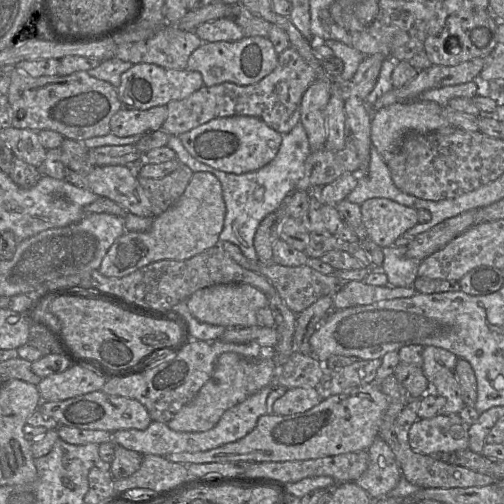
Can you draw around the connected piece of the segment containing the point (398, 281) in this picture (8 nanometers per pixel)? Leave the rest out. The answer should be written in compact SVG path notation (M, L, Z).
M391 245L389 247L382 248L382 252L384 255L384 260L380 268L374 268L374 269L380 269L382 270L388 278L388 285L392 287L412 287L413 282L417 277L417 268L418 265L422 260L415 260L406 257L406 252L407 252L407 246L395 246Z

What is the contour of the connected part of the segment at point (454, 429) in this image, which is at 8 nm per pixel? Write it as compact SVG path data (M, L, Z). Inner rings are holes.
M459 414L418 418L409 429L409 445L413 452L425 455L469 449L469 427Z

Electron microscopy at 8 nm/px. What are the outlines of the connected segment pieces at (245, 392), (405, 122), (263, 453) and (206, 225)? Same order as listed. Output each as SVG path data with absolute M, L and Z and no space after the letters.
M225 352L218 356L210 379L200 389L195 398L184 405L167 423L177 432L204 432L213 428L222 415L230 408L243 402L249 396L274 382L277 364L271 356L246 359L235 352Z
M423 100L383 107L374 112L371 118L371 143L384 159L385 155L392 154L398 148L401 140L409 133L430 133L450 126L445 111L445 106Z
M368 383L342 394L330 396L304 413L260 416L255 428L235 442L208 451L171 453L164 457L171 462L184 465L237 461L260 463L304 461L368 450L379 435L388 407L389 399L380 387Z
M194 172L180 199L168 210L154 217L152 226L143 232L124 232L111 245L104 256L98 271L106 277L122 278L146 265L160 260L187 260L214 246L217 246L223 230L226 205L223 199L221 183L210 172Z

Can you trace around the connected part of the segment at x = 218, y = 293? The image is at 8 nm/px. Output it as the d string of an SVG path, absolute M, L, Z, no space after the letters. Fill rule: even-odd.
M219 284L202 288L187 300L190 313L200 322L225 328L251 327L257 324L257 311L269 307L267 296L249 284Z

